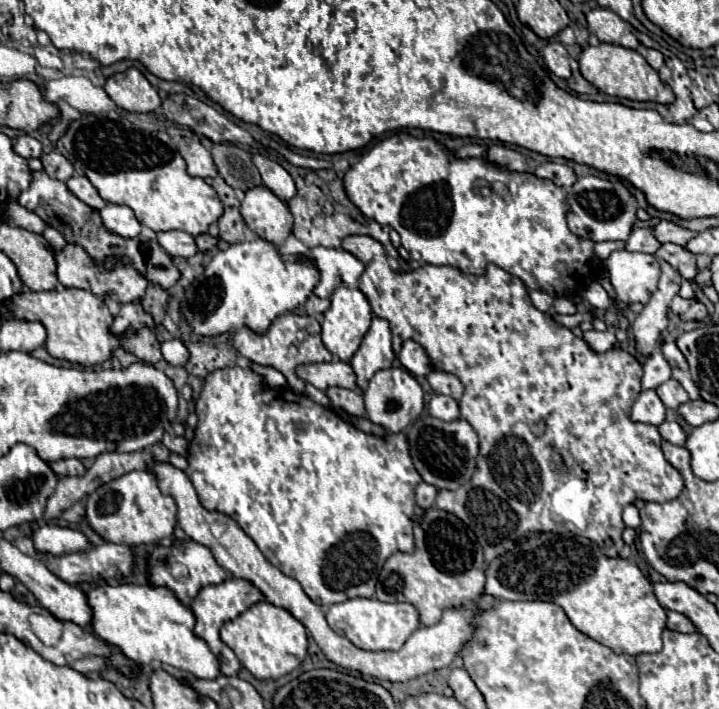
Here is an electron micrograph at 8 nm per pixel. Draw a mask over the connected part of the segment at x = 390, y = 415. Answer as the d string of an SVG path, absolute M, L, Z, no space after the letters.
M405 368L379 370L361 394L365 400L367 418L373 424L383 426L387 432L403 432L423 412L423 390L417 384L415 376L411 376Z

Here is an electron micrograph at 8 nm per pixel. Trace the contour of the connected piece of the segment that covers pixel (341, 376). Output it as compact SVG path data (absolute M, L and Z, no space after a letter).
M333 360L327 364L303 364L297 368L297 376L303 378L305 382L313 384L319 390L325 390L329 386L339 386L347 390L357 390L355 382L355 372L349 362Z

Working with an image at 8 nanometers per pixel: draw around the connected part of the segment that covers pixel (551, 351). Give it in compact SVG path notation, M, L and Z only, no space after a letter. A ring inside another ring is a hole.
M347 236L341 240L341 248L365 264L365 272L359 278L359 290L367 296L371 312L391 324L391 332L395 332L395 352L399 354L403 342L411 338L423 346L435 370L455 374L465 386L459 410L461 418L465 418L479 436L477 468L471 480L459 490L439 490L435 506L455 514L477 534L487 564L511 550L519 540L541 532L581 534L595 542L607 558L617 558L623 548L623 508L633 504L637 498L669 502L679 496L685 482L681 472L663 456L663 438L657 426L631 420L631 406L641 394L643 376L643 368L633 354L621 348L601 354L593 352L581 338L573 336L569 328L557 324L551 314L537 310L529 300L525 284L495 264L489 264L487 274L483 276L463 274L451 266L431 264L399 274L389 268L385 248L371 236ZM549 456L559 456L559 460L551 462ZM593 472L603 474L607 480L599 486L587 528L577 530L573 524L567 524L549 512L549 498L551 492L569 478L587 478ZM607 538L613 540L611 548L605 548Z

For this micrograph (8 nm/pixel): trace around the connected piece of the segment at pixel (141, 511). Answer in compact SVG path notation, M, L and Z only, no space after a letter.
M141 470L115 478L109 484L103 484L95 492L91 492L87 496L87 508L83 518L105 542L137 546L169 540L177 524L175 516L177 516L175 500L159 490L157 478L151 472Z

